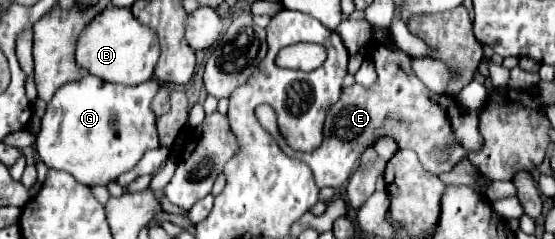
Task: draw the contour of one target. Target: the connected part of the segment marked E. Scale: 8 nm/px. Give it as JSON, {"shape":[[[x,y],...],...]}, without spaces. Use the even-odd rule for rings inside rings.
{"shape":[[[384,41],[372,47],[372,61],[376,65],[378,83],[372,89],[366,89],[362,85],[352,85],[342,91],[338,103],[328,111],[324,131],[328,133],[314,153],[296,153],[292,151],[282,135],[276,135],[276,143],[282,147],[284,153],[290,157],[300,157],[306,161],[306,165],[314,173],[316,185],[322,187],[340,187],[344,185],[352,171],[356,169],[356,163],[362,155],[362,151],[372,145],[382,135],[392,135],[400,149],[412,149],[420,157],[422,165],[432,171],[434,175],[440,175],[442,171],[448,171],[456,161],[466,159],[470,151],[476,151],[480,147],[480,133],[478,133],[478,109],[462,113],[456,101],[450,97],[450,111],[446,103],[446,111],[442,111],[440,103],[432,97],[430,89],[414,75],[410,67],[410,55],[396,49],[392,43]],[[436,151],[446,151],[448,161],[428,161]]]}

